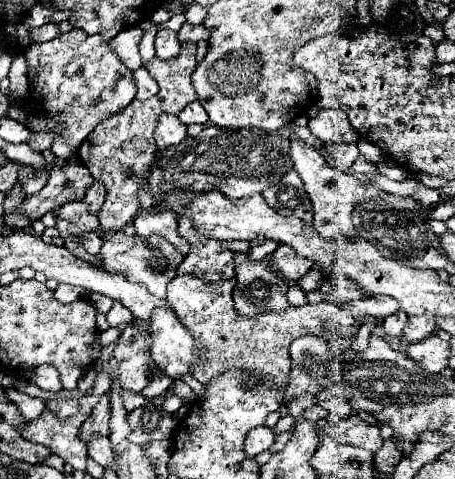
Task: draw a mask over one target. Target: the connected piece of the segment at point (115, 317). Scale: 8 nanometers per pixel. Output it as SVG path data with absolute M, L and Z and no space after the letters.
M114 302L110 312L106 314L108 324L110 326L120 326L120 324L130 324L132 322L132 312L128 308L124 308L120 302Z

